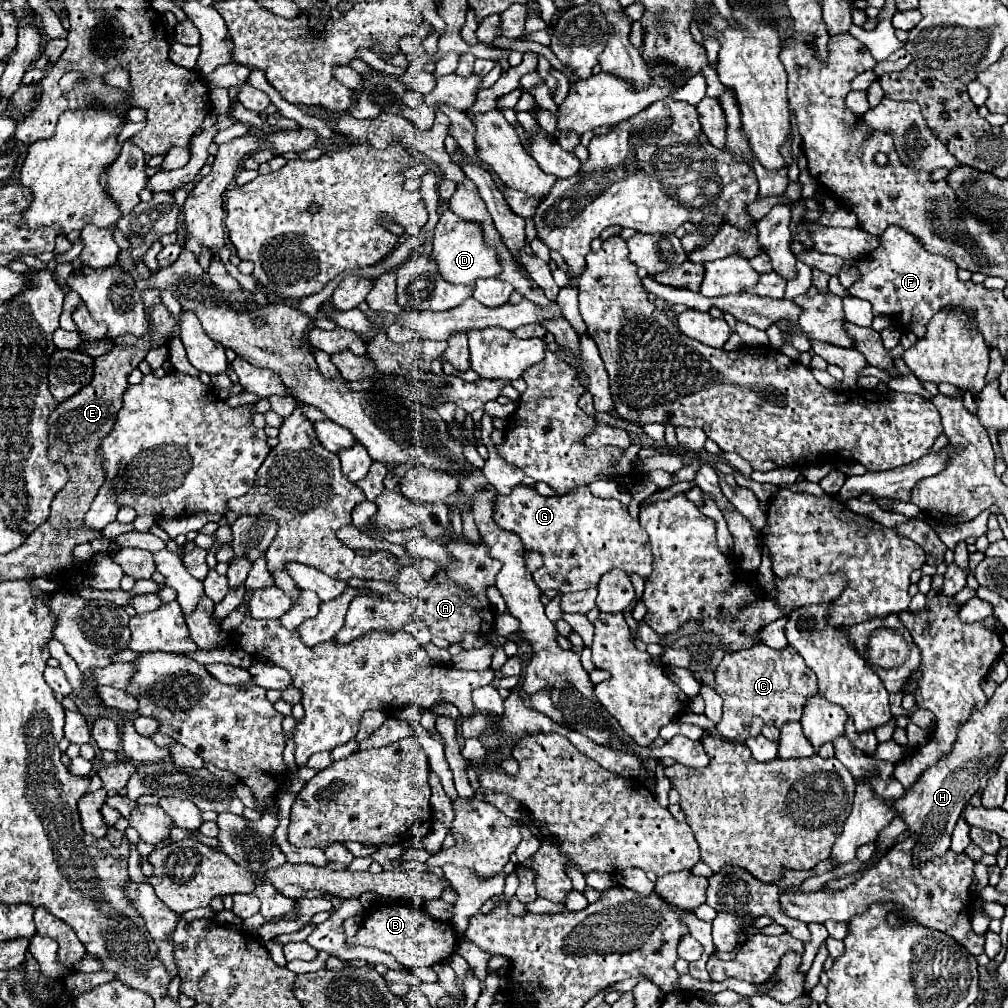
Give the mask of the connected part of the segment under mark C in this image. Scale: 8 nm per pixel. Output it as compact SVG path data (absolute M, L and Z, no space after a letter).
M757 644L741 652L729 652L717 666L715 678L715 690L723 698L723 718L715 728L731 742L745 742L751 736L759 736L763 726L781 728L787 722L801 720L807 700L817 694L815 676L793 646L773 650Z

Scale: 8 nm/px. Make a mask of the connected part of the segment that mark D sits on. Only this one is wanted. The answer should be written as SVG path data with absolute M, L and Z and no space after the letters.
M445 210L433 230L433 252L431 252L441 278L447 280L449 284L463 284L463 286L473 286L475 280L479 278L489 278L497 276L501 272L501 266L497 262L495 252L485 246L481 228L473 222L461 220L453 212Z

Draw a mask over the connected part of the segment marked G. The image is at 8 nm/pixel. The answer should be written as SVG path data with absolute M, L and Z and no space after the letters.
M515 486L509 496L497 496L495 506L495 522L503 530L517 532L523 540L523 546L527 550L541 552L543 566L532 574L535 584L541 590L559 590L559 592L577 592L585 588L595 588L601 580L601 576L613 568L623 570L627 576L637 574L643 580L649 578L649 572L653 568L653 552L649 548L649 536L639 526L639 520L633 520L627 512L627 506L623 506L617 500L603 500L589 492L589 488L577 488L569 494L561 496L541 496L529 486Z

